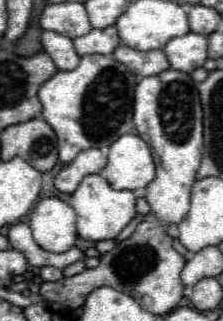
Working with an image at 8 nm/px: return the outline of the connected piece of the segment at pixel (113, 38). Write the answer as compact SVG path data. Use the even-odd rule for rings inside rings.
M113 26L105 30L91 30L85 36L79 36L73 40L75 50L79 56L85 54L111 54L119 46L119 36Z

